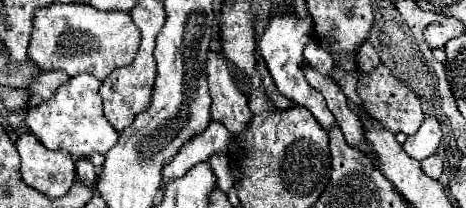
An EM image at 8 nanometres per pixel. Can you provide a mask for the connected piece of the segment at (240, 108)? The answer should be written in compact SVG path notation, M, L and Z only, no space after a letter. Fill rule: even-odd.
M210 52L206 72L212 96L212 120L224 124L232 136L242 134L254 114L248 108L248 98L236 88L226 60Z

